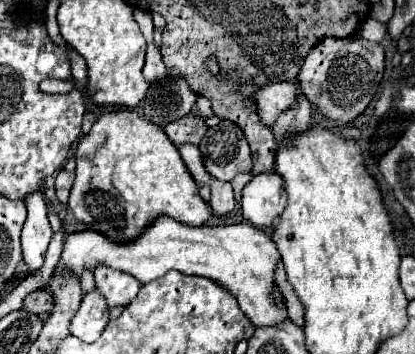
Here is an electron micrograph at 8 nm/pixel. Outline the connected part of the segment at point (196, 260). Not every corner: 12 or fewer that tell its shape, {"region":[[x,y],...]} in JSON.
{"region":[[156,217],[130,241],[64,237],[52,277],[100,265],[142,285],[176,269],[216,281],[256,325],[286,319],[280,259],[250,223]]}

